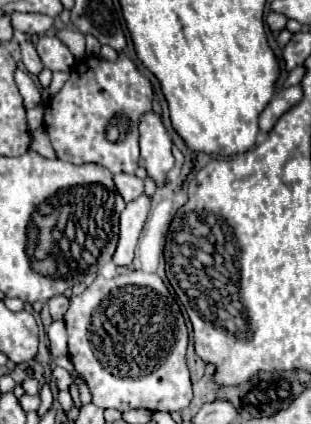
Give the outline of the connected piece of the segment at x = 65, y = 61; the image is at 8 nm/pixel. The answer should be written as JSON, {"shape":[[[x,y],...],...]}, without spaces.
{"shape":[[[41,36],[37,40],[35,48],[37,48],[37,54],[39,54],[43,66],[49,68],[51,72],[57,72],[57,70],[69,72],[75,64],[75,58],[71,56],[71,52],[55,36]]]}

